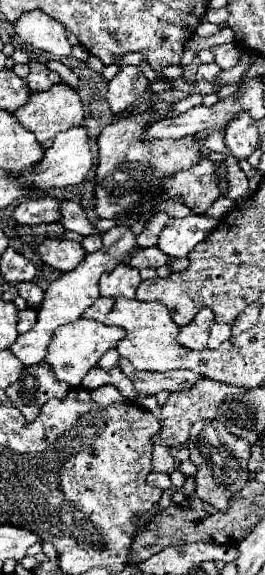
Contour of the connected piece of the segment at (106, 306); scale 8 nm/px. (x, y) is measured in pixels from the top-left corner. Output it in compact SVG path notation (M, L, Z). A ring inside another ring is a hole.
M100 296L94 304L92 304L92 308L88 308L86 312L84 312L84 316L82 318L92 318L92 320L98 320L98 322L104 322L104 316L112 310L112 298L104 298L104 296Z

